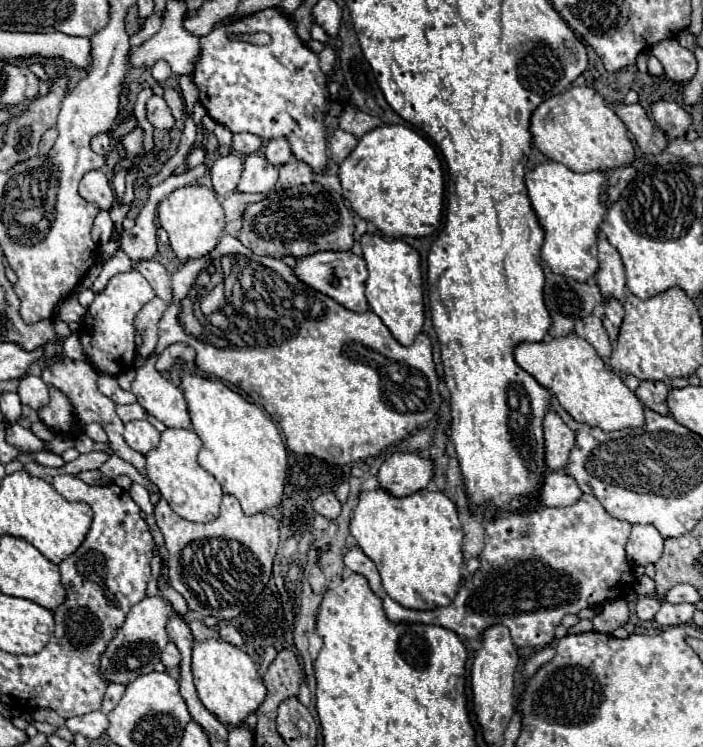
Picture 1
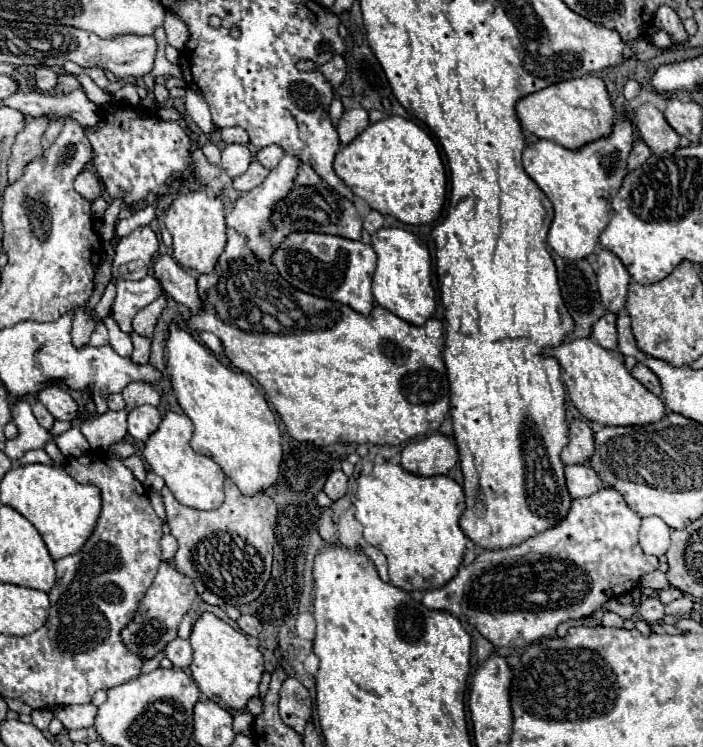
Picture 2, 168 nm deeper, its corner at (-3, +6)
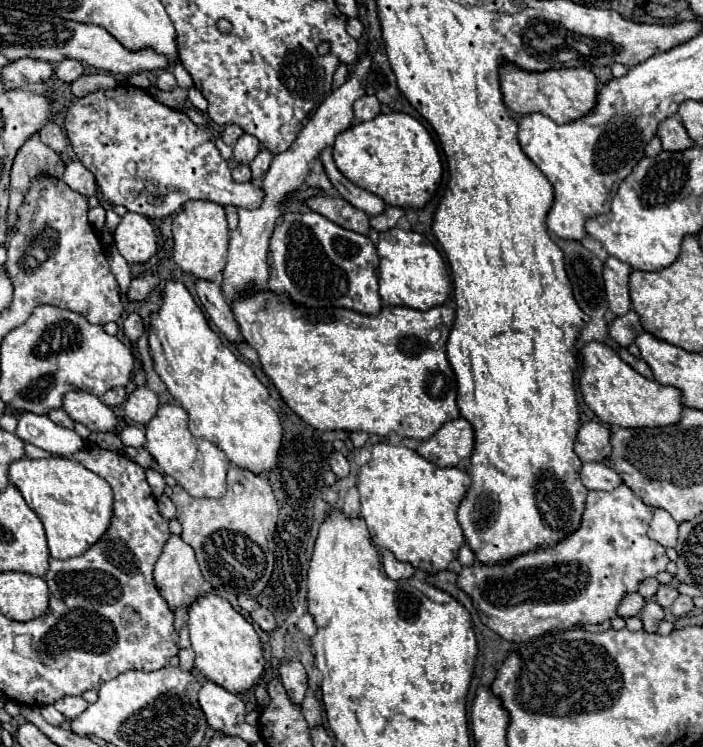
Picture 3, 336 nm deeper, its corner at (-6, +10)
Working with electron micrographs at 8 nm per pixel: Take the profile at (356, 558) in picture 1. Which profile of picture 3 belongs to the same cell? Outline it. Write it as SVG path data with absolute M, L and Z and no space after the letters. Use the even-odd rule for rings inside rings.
M382 550L382 564L384 564L386 574L392 580L404 580L404 578L410 578L414 574L414 568L410 564L398 562L390 550Z

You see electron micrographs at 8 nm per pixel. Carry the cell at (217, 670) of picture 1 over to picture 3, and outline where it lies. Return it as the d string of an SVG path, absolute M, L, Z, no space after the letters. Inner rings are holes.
M202 596L188 608L188 628L192 648L196 652L196 668L204 674L206 680L220 684L232 694L244 694L258 684L264 672L264 654L262 642L254 626L244 620L224 598L220 596Z

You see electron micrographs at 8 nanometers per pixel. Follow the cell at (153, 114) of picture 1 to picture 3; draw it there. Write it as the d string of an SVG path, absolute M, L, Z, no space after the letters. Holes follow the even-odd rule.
M164 70L160 76L158 76L158 82L156 82L156 86L160 88L160 90L174 90L176 88L176 80L174 80L174 74L170 72L170 70Z

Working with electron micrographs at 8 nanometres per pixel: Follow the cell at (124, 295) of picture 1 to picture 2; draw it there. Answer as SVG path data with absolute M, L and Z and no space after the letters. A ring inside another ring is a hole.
M149 274L143 280L131 282L131 280L117 280L117 296L111 308L111 314L115 316L117 324L123 332L131 332L131 320L133 316L149 306L157 296L161 296L161 284L159 280Z

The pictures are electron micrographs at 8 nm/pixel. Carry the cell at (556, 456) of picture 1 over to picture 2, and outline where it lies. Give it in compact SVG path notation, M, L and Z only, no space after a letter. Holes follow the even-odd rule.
M573 420L569 424L569 444L561 452L561 460L565 464L585 464L595 450L593 430L583 420Z

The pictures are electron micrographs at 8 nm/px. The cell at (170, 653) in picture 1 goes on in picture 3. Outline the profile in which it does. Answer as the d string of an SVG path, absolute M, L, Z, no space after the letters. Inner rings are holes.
M182 648L178 652L178 658L180 658L182 670L192 670L192 666L194 666L194 650L192 648Z

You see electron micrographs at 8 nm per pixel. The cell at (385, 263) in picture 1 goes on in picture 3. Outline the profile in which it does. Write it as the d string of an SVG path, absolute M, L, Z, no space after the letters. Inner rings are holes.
M390 228L386 232L380 232L378 256L380 256L380 296L388 304L408 306L426 312L448 300L450 280L446 274L444 260L426 236L406 232L402 228Z

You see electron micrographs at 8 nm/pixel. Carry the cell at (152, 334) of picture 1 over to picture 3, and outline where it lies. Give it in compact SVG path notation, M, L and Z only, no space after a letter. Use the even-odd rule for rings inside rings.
M138 312L128 314L128 318L124 320L124 334L130 340L138 340L144 334L144 322L142 322L142 316Z

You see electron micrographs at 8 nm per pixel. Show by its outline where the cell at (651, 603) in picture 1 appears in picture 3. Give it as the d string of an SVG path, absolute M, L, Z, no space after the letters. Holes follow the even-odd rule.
M648 600L648 602L646 602L646 606L644 606L644 610L642 610L644 630L646 630L646 632L654 632L654 630L656 630L656 626L658 626L658 622L660 622L660 620L664 620L664 616L666 616L664 608L662 608L656 600Z

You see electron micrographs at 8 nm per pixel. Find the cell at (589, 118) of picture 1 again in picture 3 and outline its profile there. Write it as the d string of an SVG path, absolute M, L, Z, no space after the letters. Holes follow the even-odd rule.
M506 64L502 68L502 94L506 106L520 116L540 112L556 120L556 124L568 124L572 120L580 120L580 116L586 116L592 108L596 108L598 78L588 68L562 68L538 74Z

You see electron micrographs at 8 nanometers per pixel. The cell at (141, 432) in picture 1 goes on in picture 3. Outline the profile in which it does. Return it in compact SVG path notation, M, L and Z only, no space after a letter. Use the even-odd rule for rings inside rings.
M146 386L142 388L134 388L126 400L126 406L124 406L124 412L126 416L138 424L138 426L146 426L158 412L158 396L148 390Z

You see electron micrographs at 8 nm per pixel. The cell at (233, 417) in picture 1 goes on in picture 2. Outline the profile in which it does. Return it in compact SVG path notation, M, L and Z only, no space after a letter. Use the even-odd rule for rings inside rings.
M171 322L165 354L173 392L185 416L193 422L191 448L213 458L245 496L259 494L277 482L281 464L281 432L277 420L253 382L221 360L205 344L195 340L187 328Z

